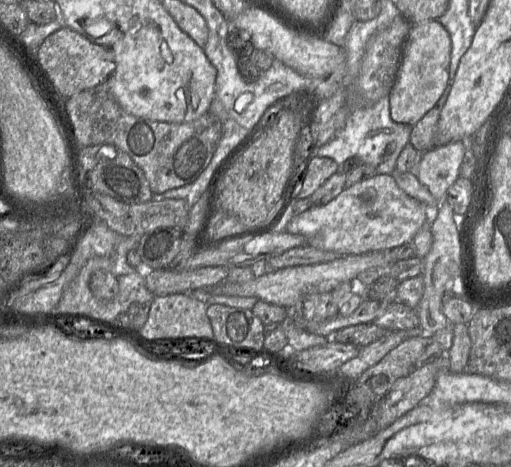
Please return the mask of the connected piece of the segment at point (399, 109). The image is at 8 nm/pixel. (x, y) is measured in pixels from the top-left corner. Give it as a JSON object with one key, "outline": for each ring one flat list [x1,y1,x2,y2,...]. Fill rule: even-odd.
{"outline":[[438,20,411,24,396,79,388,96,391,119,414,126,435,106,445,90,449,77,451,38]]}

